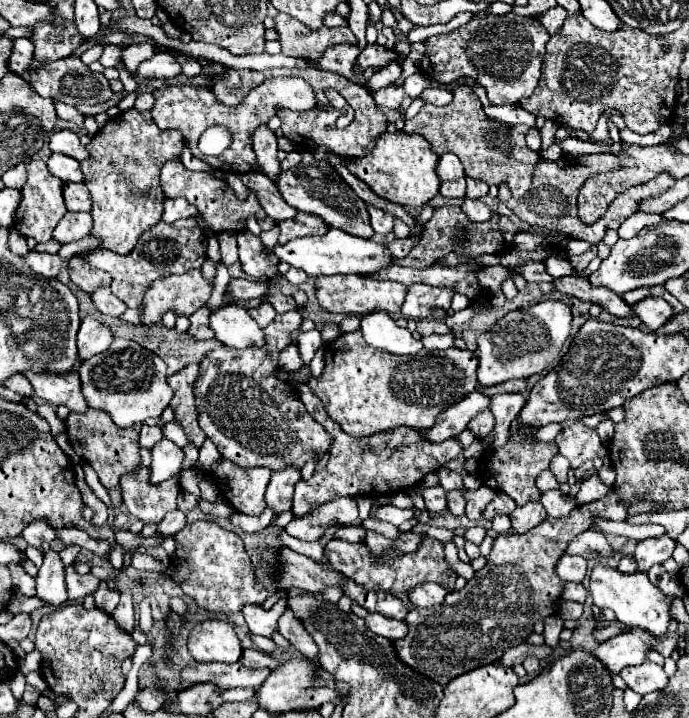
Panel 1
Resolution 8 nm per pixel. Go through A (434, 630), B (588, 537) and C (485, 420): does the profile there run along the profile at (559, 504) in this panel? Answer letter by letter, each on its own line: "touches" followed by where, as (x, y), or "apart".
A: touches (564, 515)
B: apart
C: apart

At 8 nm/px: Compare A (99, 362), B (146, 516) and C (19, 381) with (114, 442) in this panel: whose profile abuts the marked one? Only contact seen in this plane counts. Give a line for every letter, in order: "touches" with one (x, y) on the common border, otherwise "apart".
A: touches (113, 420)
B: touches (120, 484)
C: apart

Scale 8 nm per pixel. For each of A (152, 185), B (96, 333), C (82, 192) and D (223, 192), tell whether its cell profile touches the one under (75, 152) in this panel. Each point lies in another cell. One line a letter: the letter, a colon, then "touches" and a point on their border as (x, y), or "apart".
A: touches (89, 155)
B: apart
C: apart
D: apart

